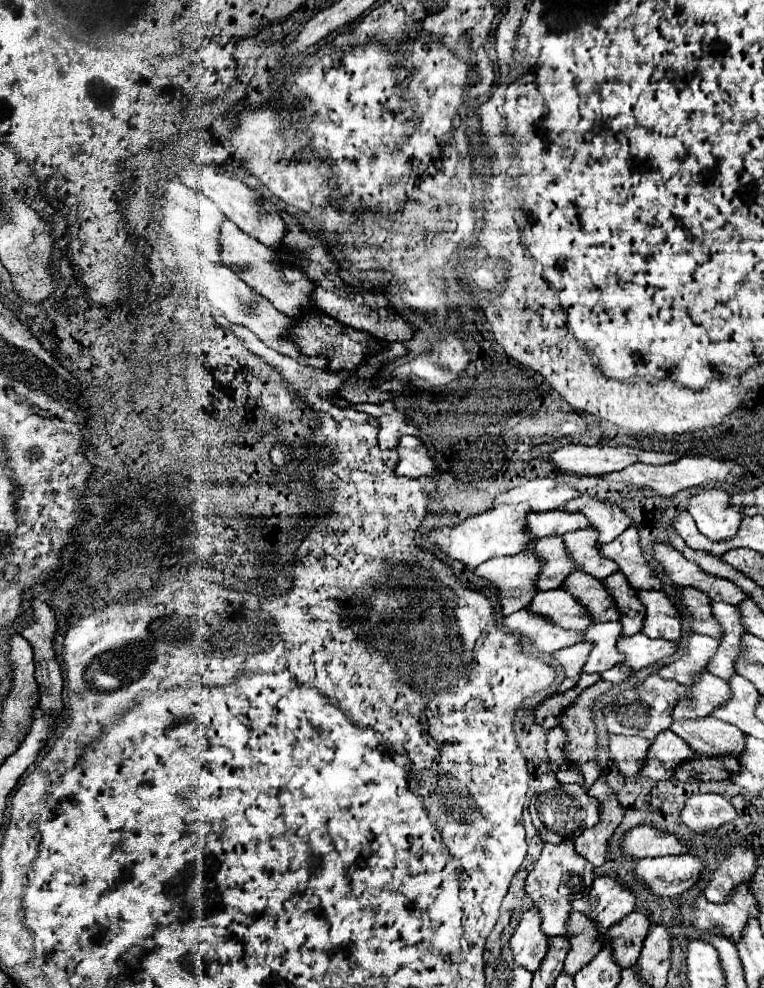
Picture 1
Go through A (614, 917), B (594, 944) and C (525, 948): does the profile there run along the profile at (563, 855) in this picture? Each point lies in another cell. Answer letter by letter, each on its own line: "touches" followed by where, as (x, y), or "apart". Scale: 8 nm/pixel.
A: touches (580, 895)
B: touches (566, 923)
C: touches (539, 922)

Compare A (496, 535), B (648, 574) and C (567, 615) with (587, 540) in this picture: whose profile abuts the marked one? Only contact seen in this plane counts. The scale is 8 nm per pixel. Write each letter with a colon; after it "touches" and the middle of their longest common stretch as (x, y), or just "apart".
A: apart
B: touches (607, 558)
C: apart

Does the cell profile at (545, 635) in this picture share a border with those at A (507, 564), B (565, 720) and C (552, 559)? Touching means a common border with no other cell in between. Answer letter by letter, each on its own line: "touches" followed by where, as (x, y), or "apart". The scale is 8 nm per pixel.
A: touches (513, 612)
B: apart
C: apart

